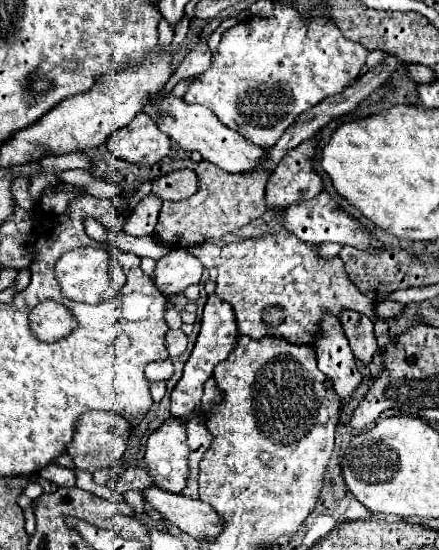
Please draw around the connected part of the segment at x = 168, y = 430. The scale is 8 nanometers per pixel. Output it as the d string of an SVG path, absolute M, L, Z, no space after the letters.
M167 415L163 425L151 433L145 447L145 465L155 479L155 485L181 493L189 477L189 445L187 423L175 415Z

